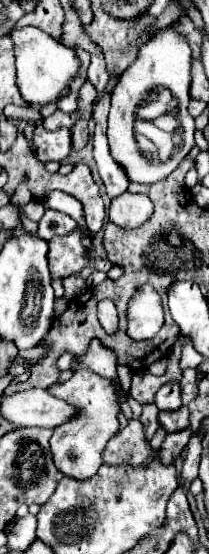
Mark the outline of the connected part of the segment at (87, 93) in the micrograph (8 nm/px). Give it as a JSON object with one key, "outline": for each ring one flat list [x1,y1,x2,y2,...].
{"outline":[[86,80,79,90,79,106,77,112,81,119,90,120,92,116,92,103,96,97,97,91,95,87]]}

